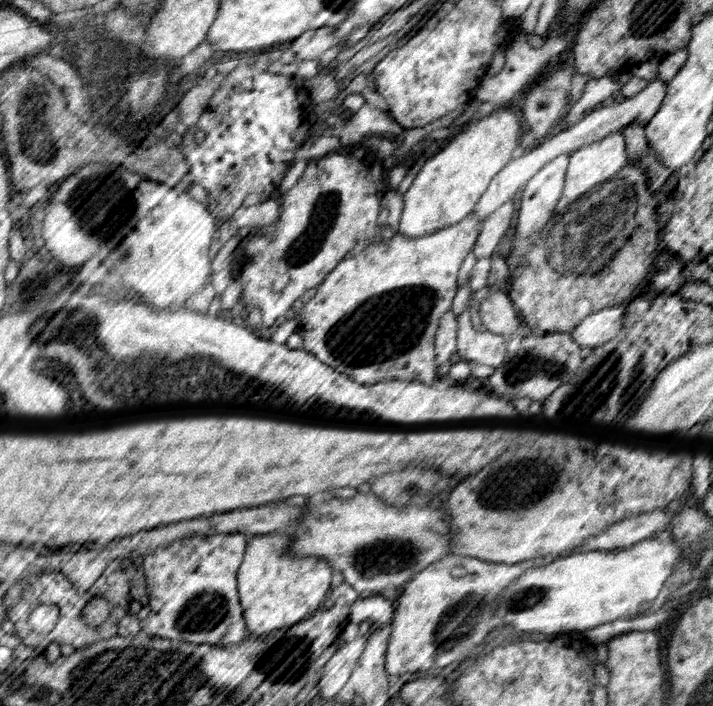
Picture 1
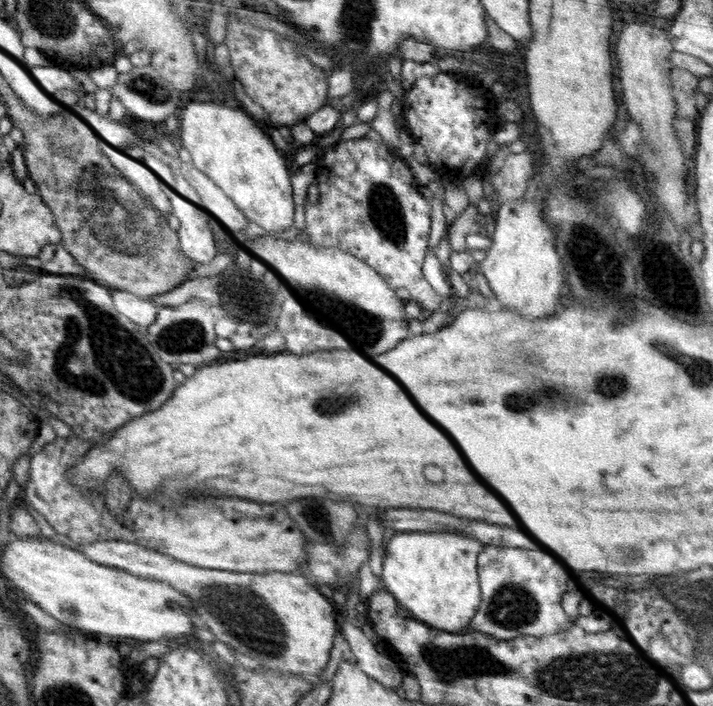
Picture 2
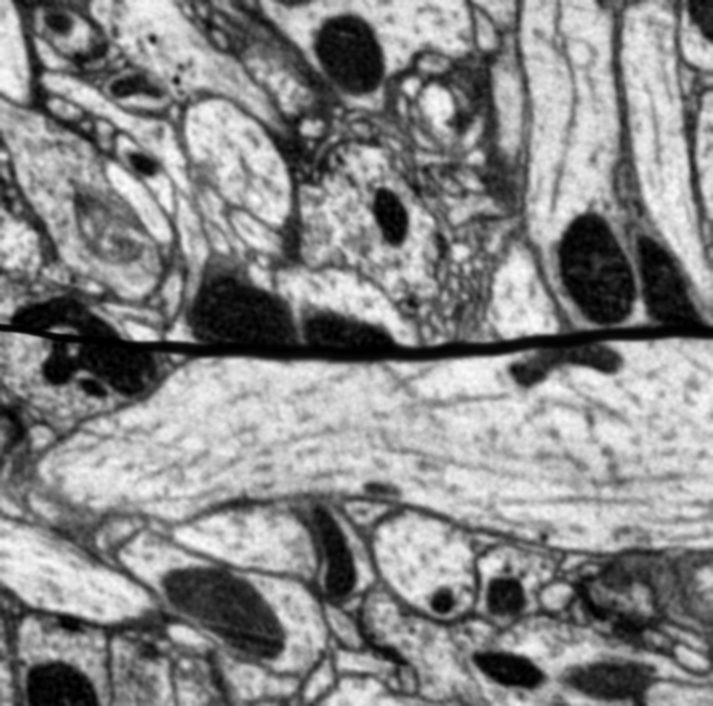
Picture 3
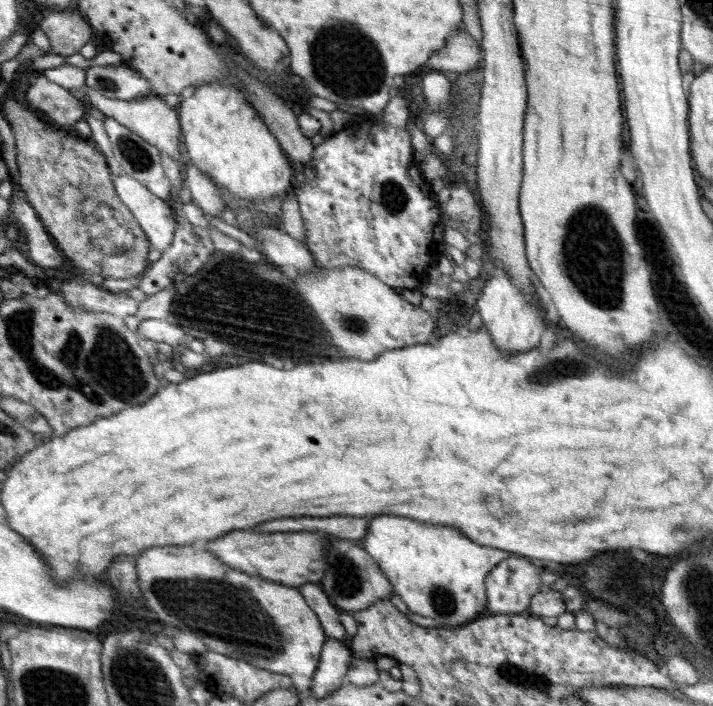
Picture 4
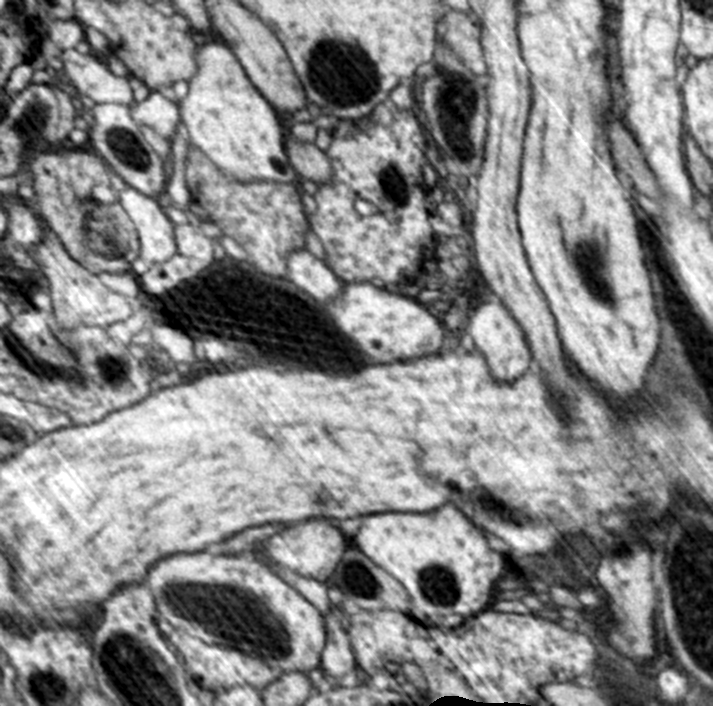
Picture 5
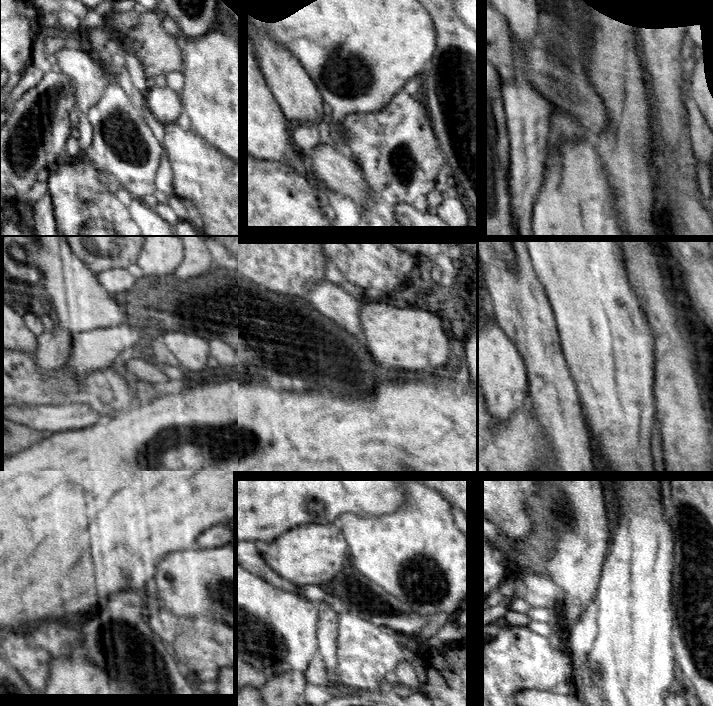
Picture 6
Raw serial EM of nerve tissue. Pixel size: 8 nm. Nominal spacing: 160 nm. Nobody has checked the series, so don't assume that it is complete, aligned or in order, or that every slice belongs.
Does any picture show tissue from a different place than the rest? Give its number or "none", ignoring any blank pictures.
none

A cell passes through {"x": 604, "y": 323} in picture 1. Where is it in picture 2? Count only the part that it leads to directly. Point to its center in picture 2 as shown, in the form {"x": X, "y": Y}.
{"x": 143, "y": 311}

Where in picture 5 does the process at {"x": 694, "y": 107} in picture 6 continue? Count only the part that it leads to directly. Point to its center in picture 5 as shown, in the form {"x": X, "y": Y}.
{"x": 703, "y": 175}

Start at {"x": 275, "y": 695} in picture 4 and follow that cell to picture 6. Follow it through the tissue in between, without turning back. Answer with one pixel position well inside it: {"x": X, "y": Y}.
{"x": 285, "y": 693}

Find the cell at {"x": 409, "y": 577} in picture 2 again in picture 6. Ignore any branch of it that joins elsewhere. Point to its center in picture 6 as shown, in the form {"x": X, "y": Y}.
{"x": 417, "y": 553}

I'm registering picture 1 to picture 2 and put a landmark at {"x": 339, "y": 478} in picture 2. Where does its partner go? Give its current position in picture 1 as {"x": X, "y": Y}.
{"x": 378, "y": 466}

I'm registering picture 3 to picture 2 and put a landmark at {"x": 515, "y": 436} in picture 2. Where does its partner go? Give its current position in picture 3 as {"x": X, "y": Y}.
{"x": 524, "y": 412}

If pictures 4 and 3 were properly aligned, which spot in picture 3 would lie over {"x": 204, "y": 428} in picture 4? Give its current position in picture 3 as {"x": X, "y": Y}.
{"x": 205, "y": 410}

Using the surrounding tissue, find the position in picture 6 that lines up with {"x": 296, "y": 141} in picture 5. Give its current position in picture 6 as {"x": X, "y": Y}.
{"x": 306, "y": 132}

